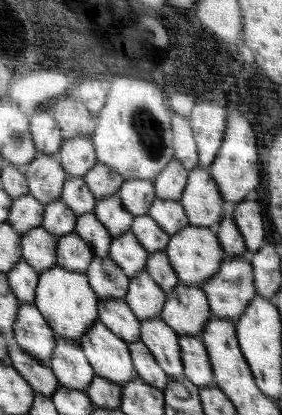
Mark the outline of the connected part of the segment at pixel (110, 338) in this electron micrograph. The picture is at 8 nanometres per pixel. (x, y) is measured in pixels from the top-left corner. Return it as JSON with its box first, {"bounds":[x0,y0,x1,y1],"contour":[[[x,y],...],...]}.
{"bounds":[78,320,138,387],"contour":[[[99,320],[83,335],[78,344],[96,376],[119,387],[138,377],[127,343],[115,336]]]}

